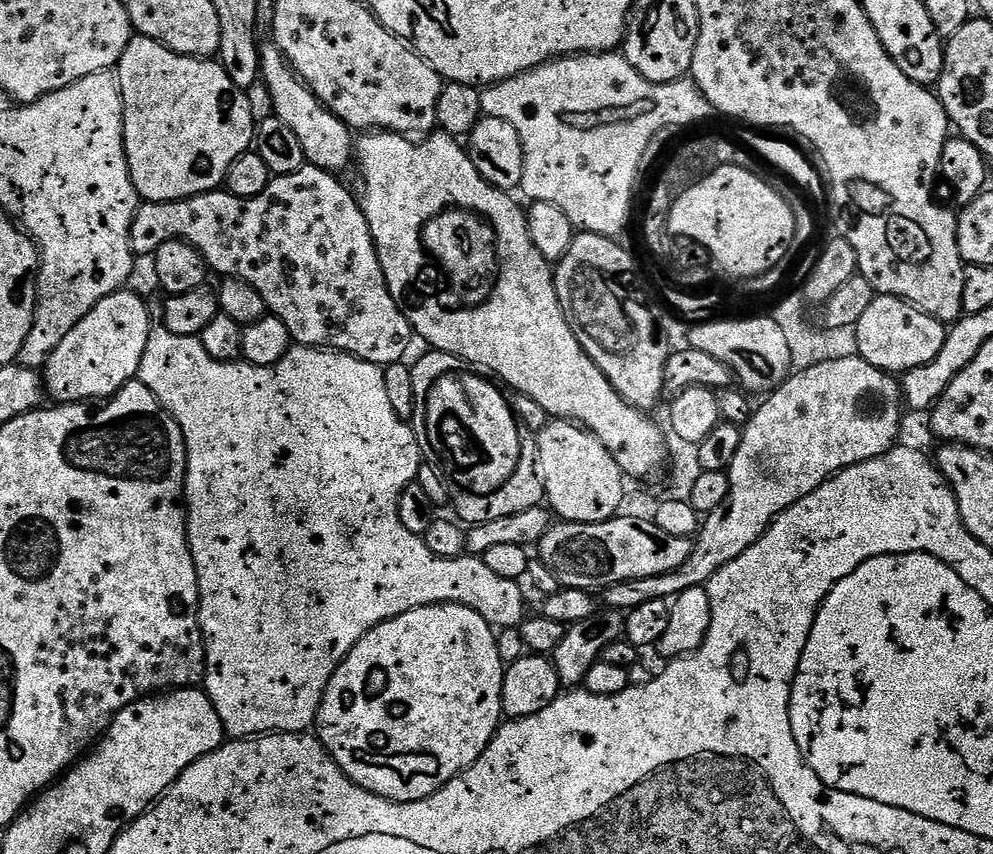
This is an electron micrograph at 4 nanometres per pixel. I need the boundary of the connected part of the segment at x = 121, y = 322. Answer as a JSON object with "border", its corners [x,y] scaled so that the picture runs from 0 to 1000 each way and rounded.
{"border":[[[122,340],[103,349],[103,354],[62,396],[58,410],[50,415],[42,432],[42,450],[56,473],[104,471],[138,444],[155,376],[149,367],[148,354],[139,343],[129,341]]]}

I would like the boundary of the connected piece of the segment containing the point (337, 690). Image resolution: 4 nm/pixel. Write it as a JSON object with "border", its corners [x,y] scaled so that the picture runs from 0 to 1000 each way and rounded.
{"border":[[[434,707],[428,712],[418,712],[409,719],[401,719],[392,726],[386,726],[377,738],[373,738],[348,766],[348,770],[340,780],[340,785],[332,794],[328,803],[326,821],[322,824],[322,834],[318,837],[317,856],[320,865],[326,872],[326,877],[334,884],[334,891],[351,909],[356,917],[365,920],[370,927],[381,930],[390,937],[396,937],[402,941],[421,939],[433,930],[440,927],[449,916],[453,916],[463,904],[468,904],[493,874],[499,854],[506,847],[508,828],[506,827],[506,799],[510,773],[504,769],[504,759],[499,755],[501,741],[494,731],[485,724],[485,719],[478,717],[476,712],[470,712],[464,707]]]}

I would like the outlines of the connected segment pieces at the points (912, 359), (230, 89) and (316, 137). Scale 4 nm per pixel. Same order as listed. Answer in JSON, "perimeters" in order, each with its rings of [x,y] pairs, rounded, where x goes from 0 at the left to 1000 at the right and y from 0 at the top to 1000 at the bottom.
{"perimeters":[[[[883,345],[882,351],[876,354],[872,368],[868,368],[868,372],[862,379],[860,392],[862,392],[861,411],[869,422],[876,424],[876,429],[884,429],[889,436],[909,438],[924,429],[933,429],[943,418],[945,410],[949,410],[951,404],[953,384],[948,376],[922,357],[915,356],[913,351],[905,351],[903,347]]],[[[134,41],[119,76],[125,121],[125,174],[137,224],[149,237],[186,234],[219,224],[232,194],[255,172],[259,137],[254,137],[251,109],[232,96],[232,87],[213,68],[184,66],[166,52]]],[[[270,49],[262,59],[262,88],[264,98],[270,102],[270,112],[274,116],[273,130],[300,160],[307,189],[313,196],[323,197],[335,204],[346,204],[350,191],[356,187],[356,155],[349,145],[337,136],[299,89],[290,75],[290,69]]]]}

